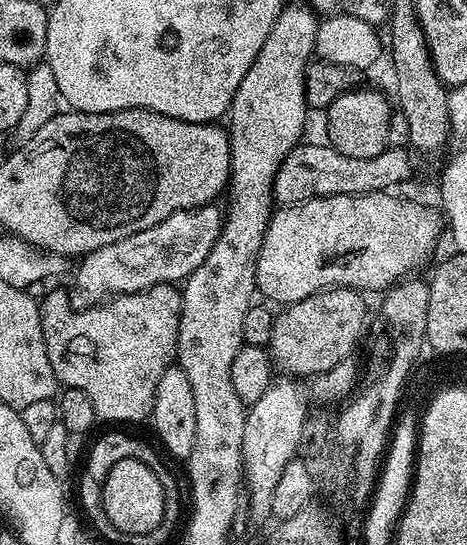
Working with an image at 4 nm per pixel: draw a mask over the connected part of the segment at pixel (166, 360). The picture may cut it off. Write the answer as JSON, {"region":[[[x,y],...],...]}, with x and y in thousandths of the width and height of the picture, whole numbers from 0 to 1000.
{"region":[[[334,521],[304,536],[289,539],[272,539],[270,543],[244,543],[218,556],[201,558],[197,565],[158,567],[148,554],[146,534],[105,536],[84,558],[88,569],[88,596],[92,598],[92,628],[101,635],[101,657],[109,664],[109,679],[118,679],[124,706],[139,712],[158,712],[161,716],[178,716],[193,730],[206,761],[221,772],[253,771],[253,780],[276,782],[268,778],[285,778],[291,771],[317,772],[328,761],[328,739],[332,738],[332,716],[345,688],[358,681],[373,666],[379,651],[379,615],[383,613],[383,583],[388,582],[388,539],[385,534],[368,521]]]}

